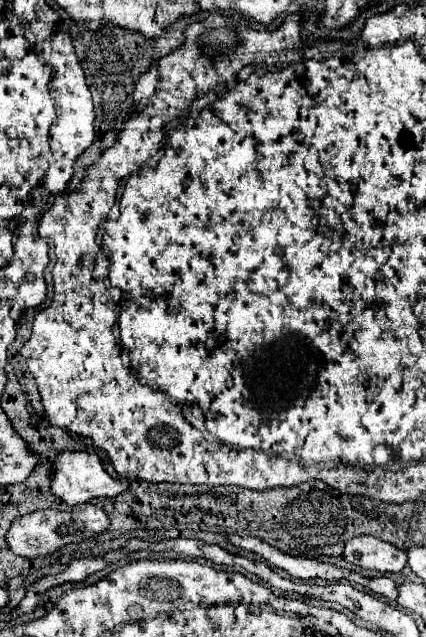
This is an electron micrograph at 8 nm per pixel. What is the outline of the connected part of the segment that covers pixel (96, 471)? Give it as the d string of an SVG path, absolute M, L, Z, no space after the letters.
M66 451L60 453L60 457L56 457L56 465L52 465L52 493L58 495L64 503L88 503L100 497L116 497L128 487L128 479L114 479L104 471L102 461L96 453Z

